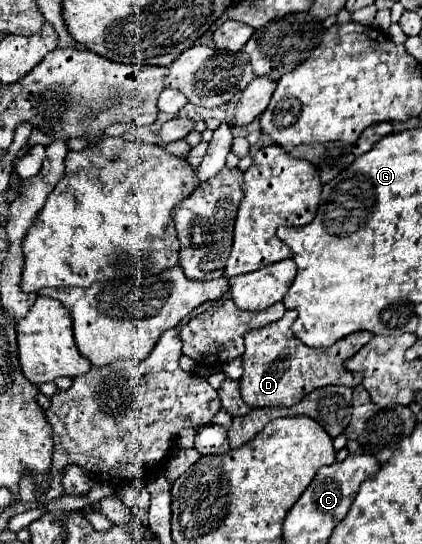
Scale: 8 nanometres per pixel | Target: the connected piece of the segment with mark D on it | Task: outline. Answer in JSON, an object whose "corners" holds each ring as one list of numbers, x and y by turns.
{"corners":[[287,310,285,316,269,326,263,326,263,328,257,328,257,330,251,330,245,334,245,354,243,354,243,368,245,368,245,374,241,378,241,398,247,406,251,408,275,408,275,406,293,406,297,402,303,400,303,396,307,396,309,392,317,390,317,388,323,388,323,386,349,386,349,388,355,388,357,384,361,384,361,374,355,374,355,372,349,372,343,362,357,354,371,338,373,334,371,332,353,332,345,338,341,338,339,342,335,342,333,346,329,348,323,348,323,350,317,350,317,348,309,348,305,344,301,344,301,340,297,340,291,332,291,324,297,320,297,312,295,310]]}

